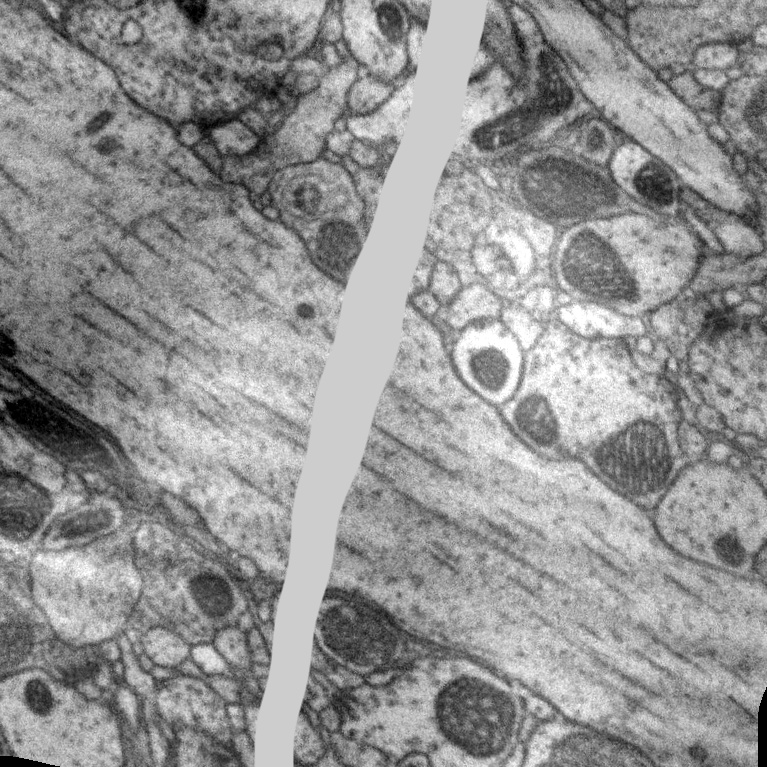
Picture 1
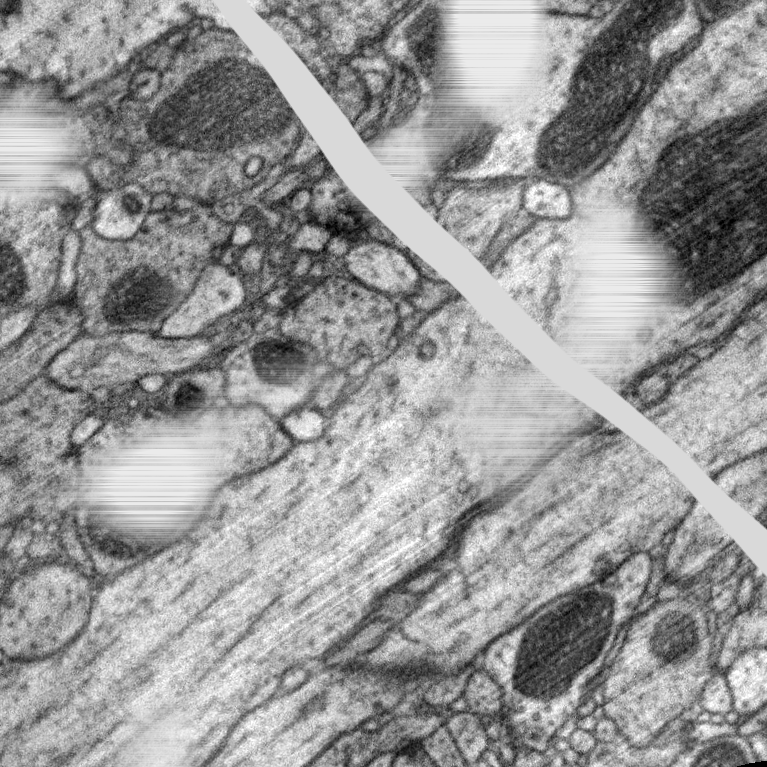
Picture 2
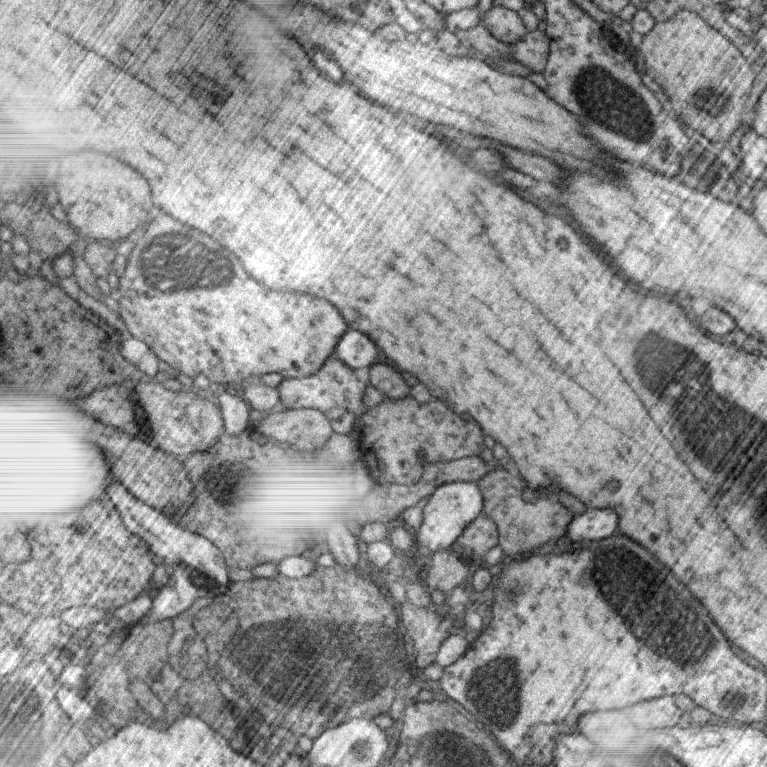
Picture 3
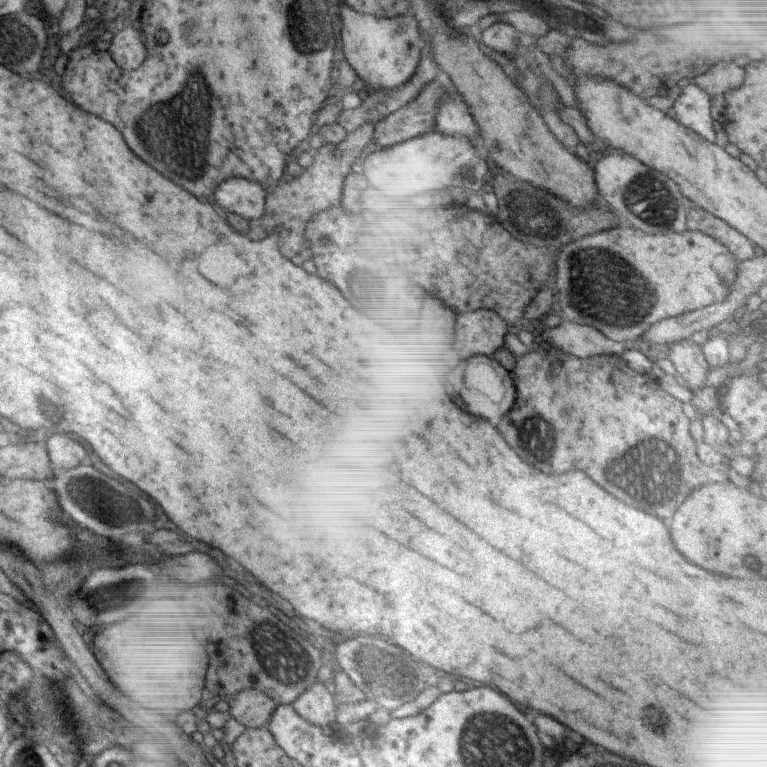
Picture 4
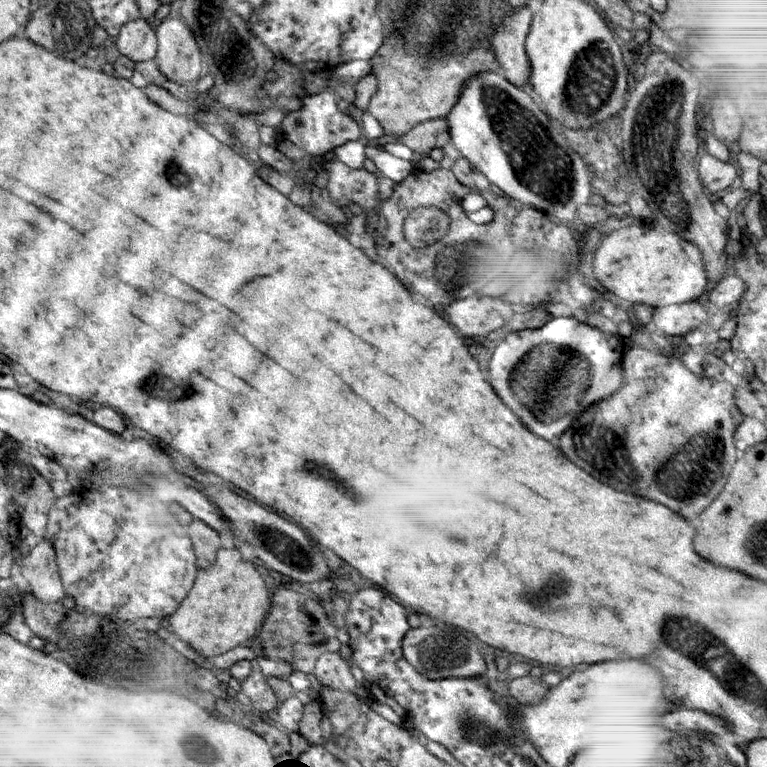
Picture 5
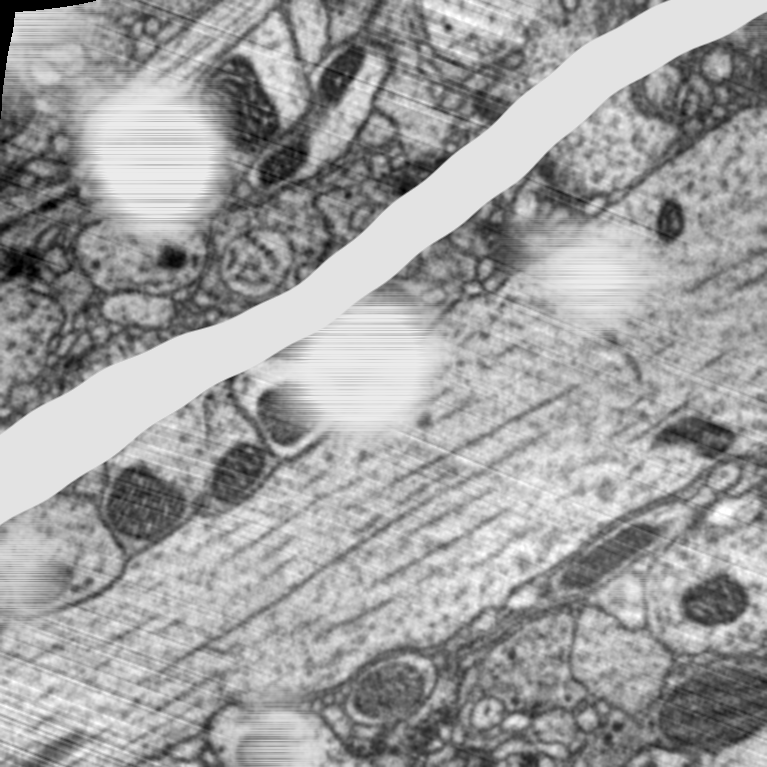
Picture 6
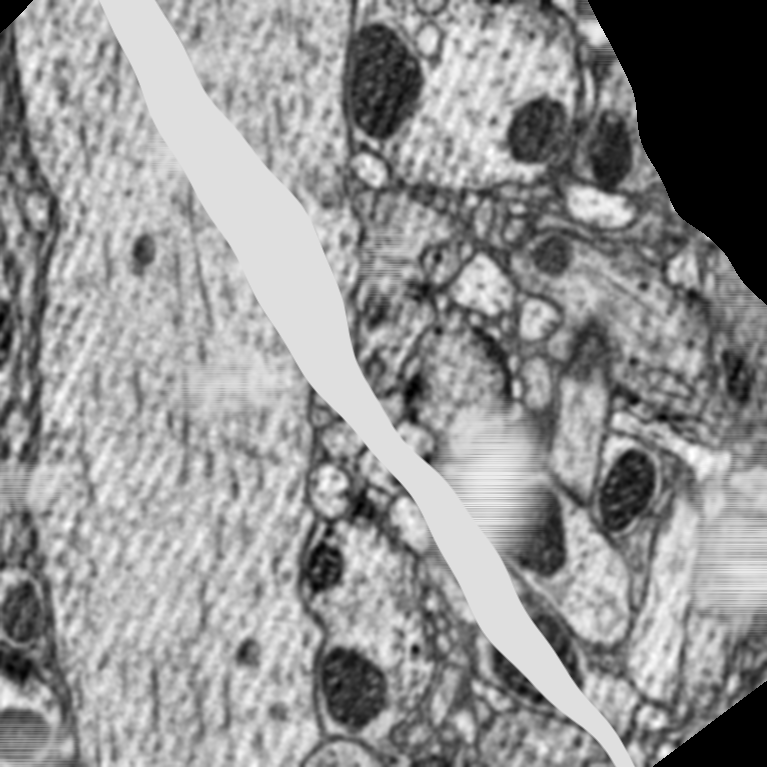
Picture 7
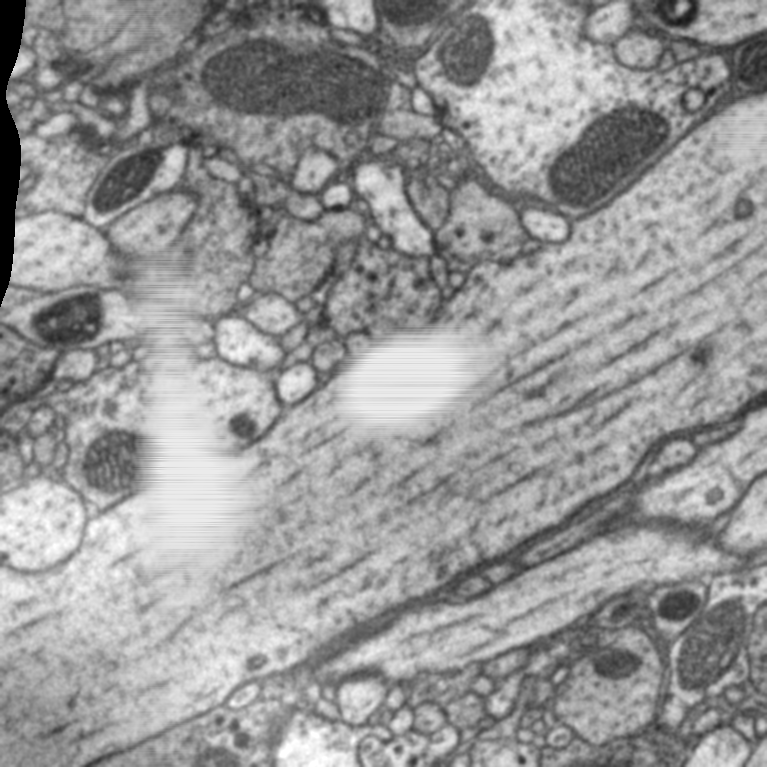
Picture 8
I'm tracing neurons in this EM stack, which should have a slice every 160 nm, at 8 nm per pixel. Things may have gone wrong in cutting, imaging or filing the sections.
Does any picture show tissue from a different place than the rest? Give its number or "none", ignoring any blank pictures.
none

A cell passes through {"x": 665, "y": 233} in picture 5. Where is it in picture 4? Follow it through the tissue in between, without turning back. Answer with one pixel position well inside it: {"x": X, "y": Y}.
{"x": 620, "y": 281}

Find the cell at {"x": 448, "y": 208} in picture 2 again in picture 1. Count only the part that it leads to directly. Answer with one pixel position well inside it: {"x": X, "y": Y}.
{"x": 301, "y": 138}

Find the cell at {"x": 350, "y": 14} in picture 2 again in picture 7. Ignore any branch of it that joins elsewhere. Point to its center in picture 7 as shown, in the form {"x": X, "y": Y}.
{"x": 632, "y": 144}

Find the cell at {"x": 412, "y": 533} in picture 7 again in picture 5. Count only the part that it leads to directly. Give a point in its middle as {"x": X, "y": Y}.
{"x": 678, "y": 319}

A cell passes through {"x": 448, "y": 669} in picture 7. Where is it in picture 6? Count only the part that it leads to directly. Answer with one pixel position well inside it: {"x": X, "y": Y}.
{"x": 73, "y": 290}

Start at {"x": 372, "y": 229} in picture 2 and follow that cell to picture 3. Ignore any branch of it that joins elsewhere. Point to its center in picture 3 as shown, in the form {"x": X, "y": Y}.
{"x": 478, "y": 536}

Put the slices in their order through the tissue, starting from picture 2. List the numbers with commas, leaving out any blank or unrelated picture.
2, 3, 8, 7, 4, 1, 6, 5

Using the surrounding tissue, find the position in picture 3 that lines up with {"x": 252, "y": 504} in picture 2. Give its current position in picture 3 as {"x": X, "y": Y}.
{"x": 306, "y": 265}

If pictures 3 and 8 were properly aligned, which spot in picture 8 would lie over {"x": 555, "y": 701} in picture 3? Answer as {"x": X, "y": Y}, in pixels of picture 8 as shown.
{"x": 524, "y": 57}

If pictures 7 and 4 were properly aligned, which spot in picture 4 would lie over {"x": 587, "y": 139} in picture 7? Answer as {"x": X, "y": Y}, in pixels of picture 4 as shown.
{"x": 345, "y": 1}

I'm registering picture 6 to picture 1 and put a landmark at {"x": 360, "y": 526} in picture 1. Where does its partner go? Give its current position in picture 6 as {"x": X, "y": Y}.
{"x": 403, "y": 579}

